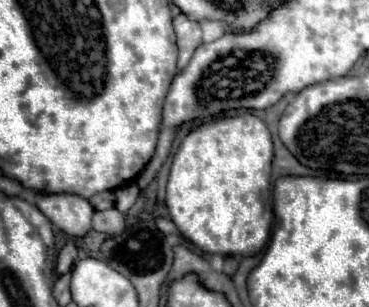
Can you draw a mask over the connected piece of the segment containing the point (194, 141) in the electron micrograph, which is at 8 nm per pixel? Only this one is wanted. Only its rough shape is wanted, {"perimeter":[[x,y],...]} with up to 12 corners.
{"perimeter":[[249,111],[181,141],[165,193],[205,253],[269,239],[273,141]]}

